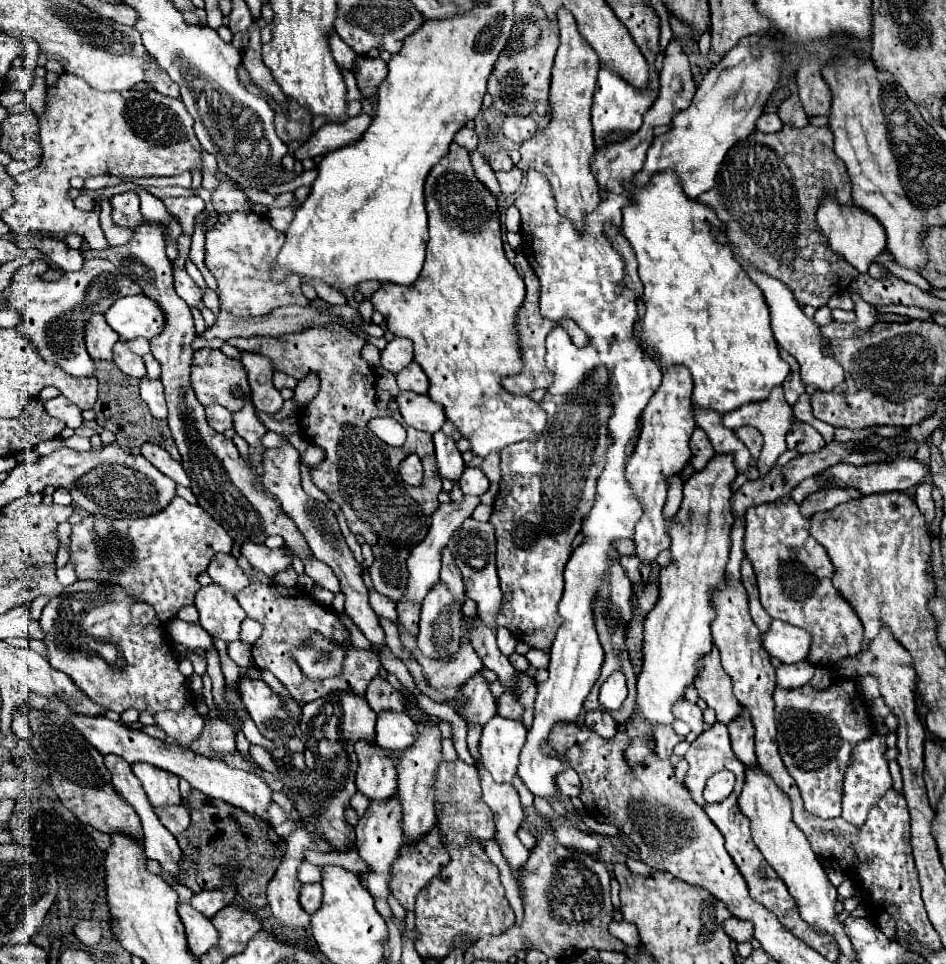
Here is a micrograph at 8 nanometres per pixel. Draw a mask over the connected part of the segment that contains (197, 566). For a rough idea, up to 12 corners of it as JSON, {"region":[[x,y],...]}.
{"region":[[175,497],[73,525],[79,579],[117,577],[165,623],[233,539]]}

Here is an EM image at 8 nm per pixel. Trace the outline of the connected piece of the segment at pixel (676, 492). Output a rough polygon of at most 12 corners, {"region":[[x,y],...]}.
{"region":[[681,477],[669,481],[665,513],[673,519],[683,499]]}

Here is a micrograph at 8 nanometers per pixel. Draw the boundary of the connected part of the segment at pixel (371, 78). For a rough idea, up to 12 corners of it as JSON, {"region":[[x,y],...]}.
{"region":[[357,57],[355,79],[363,97],[373,97],[387,77],[387,63]]}

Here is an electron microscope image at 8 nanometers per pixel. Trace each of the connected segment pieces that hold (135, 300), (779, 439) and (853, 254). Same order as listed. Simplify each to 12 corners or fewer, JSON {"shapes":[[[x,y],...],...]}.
{"shapes":[[[145,295],[121,297],[105,319],[125,341],[151,339],[165,313]],[[773,389],[765,401],[723,415],[723,425],[753,425],[764,443],[756,465],[765,477],[787,449],[793,411]],[[825,197],[817,223],[859,273],[885,249],[879,221]]]}

